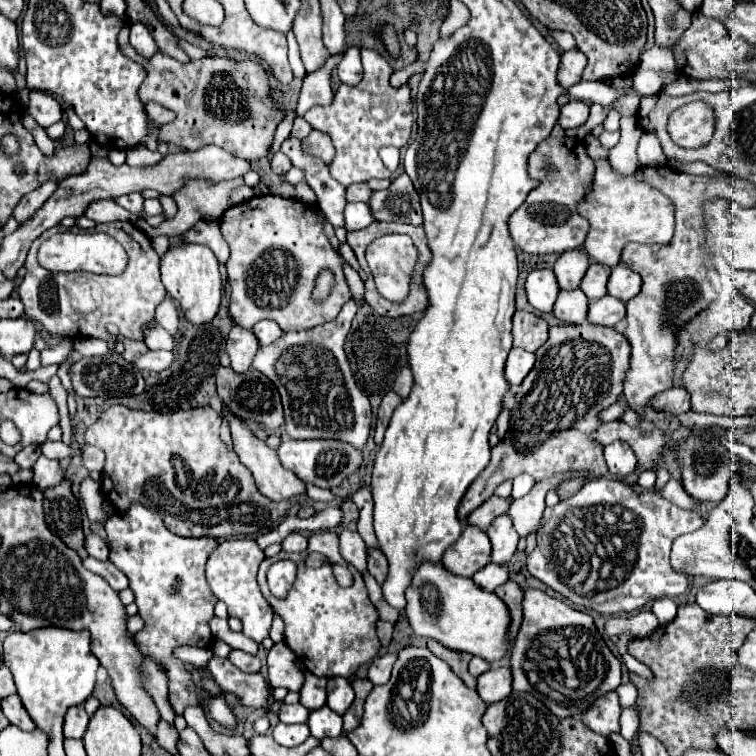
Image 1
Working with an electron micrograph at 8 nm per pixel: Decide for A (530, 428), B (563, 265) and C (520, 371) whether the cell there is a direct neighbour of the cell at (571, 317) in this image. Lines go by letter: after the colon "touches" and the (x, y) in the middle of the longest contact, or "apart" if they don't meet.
A: touches (573, 323)
B: touches (569, 290)
C: apart

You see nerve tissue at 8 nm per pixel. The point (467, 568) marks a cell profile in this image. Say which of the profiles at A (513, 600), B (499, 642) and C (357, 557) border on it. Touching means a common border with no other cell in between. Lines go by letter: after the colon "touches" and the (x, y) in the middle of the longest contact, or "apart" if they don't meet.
A: apart
B: touches (453, 573)
C: apart

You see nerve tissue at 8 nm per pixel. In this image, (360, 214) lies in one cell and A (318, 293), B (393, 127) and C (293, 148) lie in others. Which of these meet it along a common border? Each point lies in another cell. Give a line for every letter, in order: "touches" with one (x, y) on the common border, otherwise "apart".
A: apart
B: apart
C: touches (344, 215)

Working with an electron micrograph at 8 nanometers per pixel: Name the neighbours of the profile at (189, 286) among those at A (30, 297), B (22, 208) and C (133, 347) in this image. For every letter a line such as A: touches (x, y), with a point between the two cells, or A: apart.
A: touches (160, 276)
B: apart
C: apart

